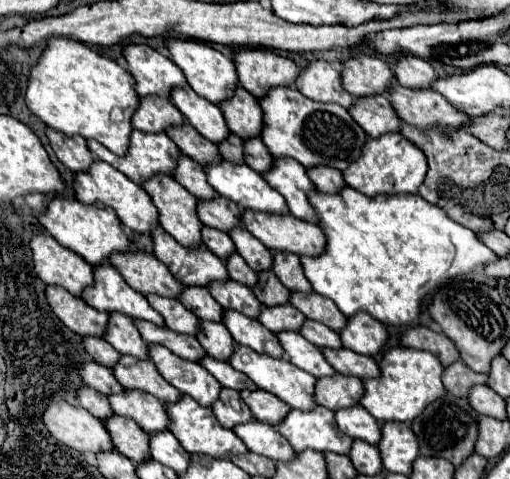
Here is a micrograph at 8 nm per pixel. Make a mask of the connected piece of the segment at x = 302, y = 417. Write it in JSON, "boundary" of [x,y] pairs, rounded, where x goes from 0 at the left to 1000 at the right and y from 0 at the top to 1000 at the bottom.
{"boundary":[[[614,850],[610,858],[571,854],[539,896],[571,925],[578,942],[614,933],[618,942],[653,942],[676,950],[688,937],[692,916],[673,908],[657,883],[657,862],[637,850]]]}

